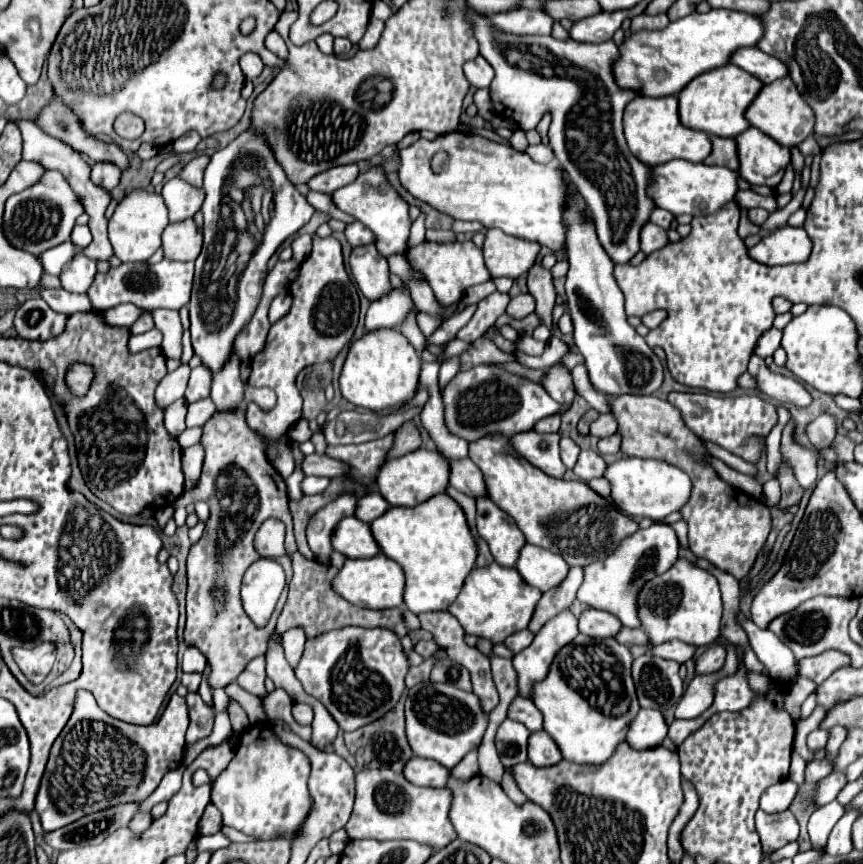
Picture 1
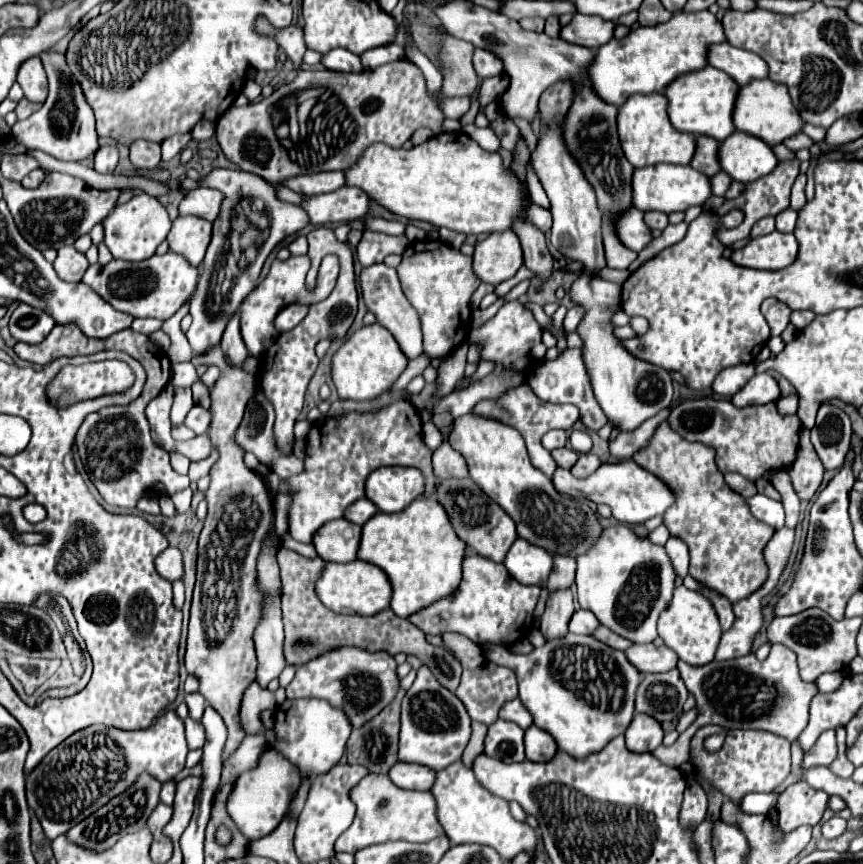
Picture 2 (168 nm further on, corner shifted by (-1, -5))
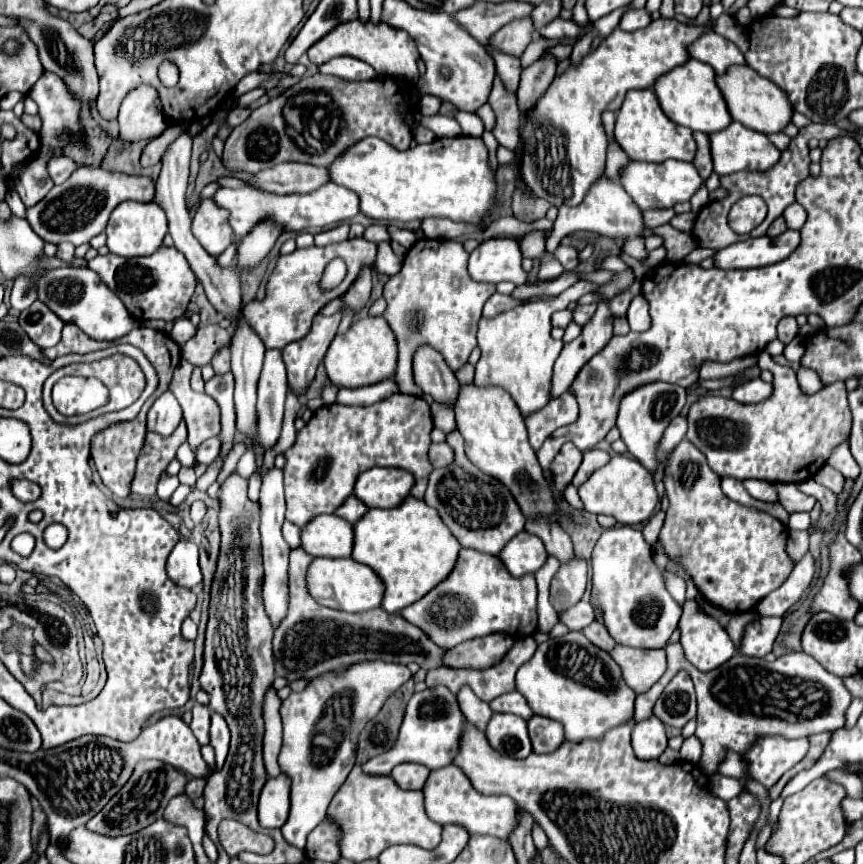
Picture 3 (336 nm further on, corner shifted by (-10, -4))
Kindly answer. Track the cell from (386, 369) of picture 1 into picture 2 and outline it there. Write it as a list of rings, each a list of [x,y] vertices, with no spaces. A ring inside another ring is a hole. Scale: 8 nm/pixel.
[[[372,323],[356,329],[332,355],[332,381],[340,399],[374,399],[392,387],[392,383],[400,377],[406,365],[408,361],[402,355],[392,333],[378,323]]]

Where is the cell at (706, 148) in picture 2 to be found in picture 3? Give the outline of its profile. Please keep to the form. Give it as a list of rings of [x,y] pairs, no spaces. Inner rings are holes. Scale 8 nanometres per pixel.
[[[693,132],[695,142],[697,142],[697,154],[695,154],[695,168],[699,170],[699,174],[703,176],[703,180],[709,178],[709,174],[713,172],[713,160],[711,160],[711,144],[709,144],[709,136],[703,132]]]

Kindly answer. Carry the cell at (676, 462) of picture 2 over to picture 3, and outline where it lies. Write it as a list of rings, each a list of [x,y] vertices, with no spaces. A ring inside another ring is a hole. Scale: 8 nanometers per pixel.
[[[681,440],[671,452],[665,462],[663,484],[669,510],[659,540],[669,558],[683,562],[707,600],[739,614],[751,610],[787,580],[793,562],[785,552],[785,526],[765,512],[729,500],[721,490],[721,476],[709,468],[707,458],[695,444]]]

